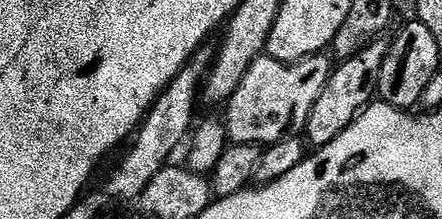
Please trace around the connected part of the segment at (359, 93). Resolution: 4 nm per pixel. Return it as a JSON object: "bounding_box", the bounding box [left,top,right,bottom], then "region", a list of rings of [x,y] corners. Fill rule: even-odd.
{"bounding_box":[303,41,388,148],"region":[[[388,41],[372,42],[368,48],[359,52],[354,58],[344,59],[338,65],[341,67],[338,70],[336,67],[330,73],[323,92],[319,92],[319,100],[315,100],[315,108],[311,108],[311,116],[307,116],[305,121],[303,134],[310,147],[320,148],[331,144],[331,140],[335,140],[335,136],[343,133],[353,123],[354,118],[374,101],[379,84],[379,72],[388,51]]]}

